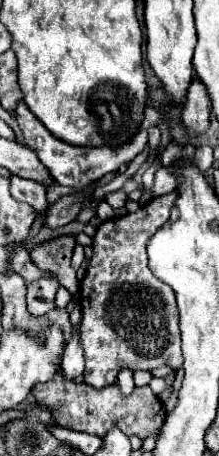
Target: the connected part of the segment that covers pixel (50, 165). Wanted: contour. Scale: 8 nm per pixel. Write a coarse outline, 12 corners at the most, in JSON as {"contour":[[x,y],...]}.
{"contour":[[24,101],[26,145],[60,185],[82,189],[146,149],[162,113],[148,105],[134,137],[114,147],[58,141]]}

